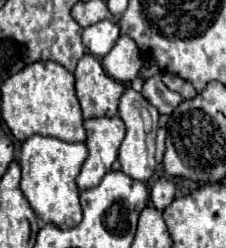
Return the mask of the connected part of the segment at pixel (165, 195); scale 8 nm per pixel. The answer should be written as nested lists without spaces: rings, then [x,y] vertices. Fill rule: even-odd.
[[[159,178],[151,190],[149,190],[149,196],[151,196],[151,202],[157,210],[163,210],[167,204],[171,204],[171,200],[175,198],[175,184],[165,180],[165,178]]]

